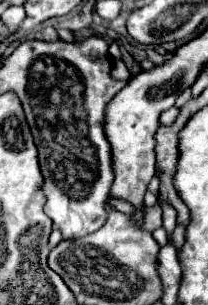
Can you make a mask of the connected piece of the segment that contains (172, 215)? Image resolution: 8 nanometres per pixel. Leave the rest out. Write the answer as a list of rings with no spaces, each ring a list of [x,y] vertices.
[[[158,201],[162,208],[163,227],[168,233],[168,236],[173,232],[176,227],[176,216],[177,213],[170,204],[162,201]]]

